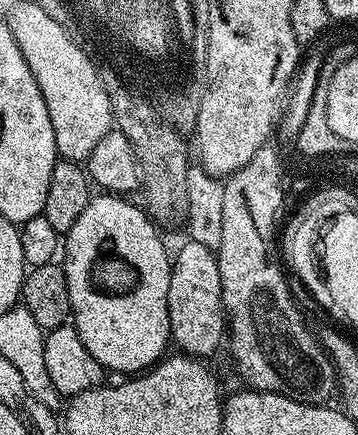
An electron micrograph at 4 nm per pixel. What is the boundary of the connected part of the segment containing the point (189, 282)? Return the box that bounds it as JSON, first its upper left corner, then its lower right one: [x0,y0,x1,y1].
[170,239,226,358]

